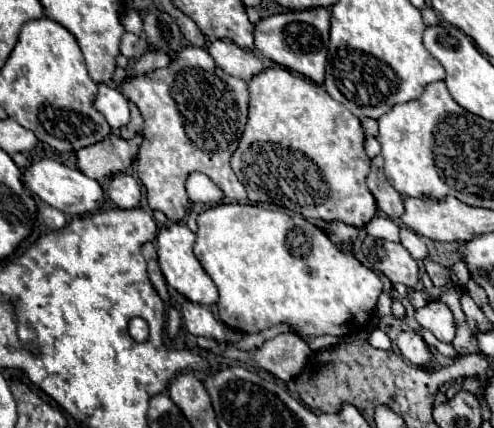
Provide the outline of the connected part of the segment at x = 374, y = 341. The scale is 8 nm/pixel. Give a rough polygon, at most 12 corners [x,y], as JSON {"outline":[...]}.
{"outline":[[379,328],[369,334],[369,344],[389,350],[389,336]]}

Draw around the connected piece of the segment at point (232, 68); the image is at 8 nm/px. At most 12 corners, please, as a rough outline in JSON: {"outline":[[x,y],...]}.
{"outline":[[229,40],[207,50],[223,72],[245,82],[263,70],[253,52]]}

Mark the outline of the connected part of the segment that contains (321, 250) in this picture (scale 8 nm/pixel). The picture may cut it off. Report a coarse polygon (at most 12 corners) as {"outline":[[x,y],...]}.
{"outline":[[217,204],[195,256],[241,332],[363,330],[383,286],[297,214]]}

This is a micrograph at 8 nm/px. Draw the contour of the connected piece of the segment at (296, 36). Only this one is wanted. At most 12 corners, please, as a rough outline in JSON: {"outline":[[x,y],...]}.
{"outline":[[325,8],[255,24],[255,50],[323,86]]}

